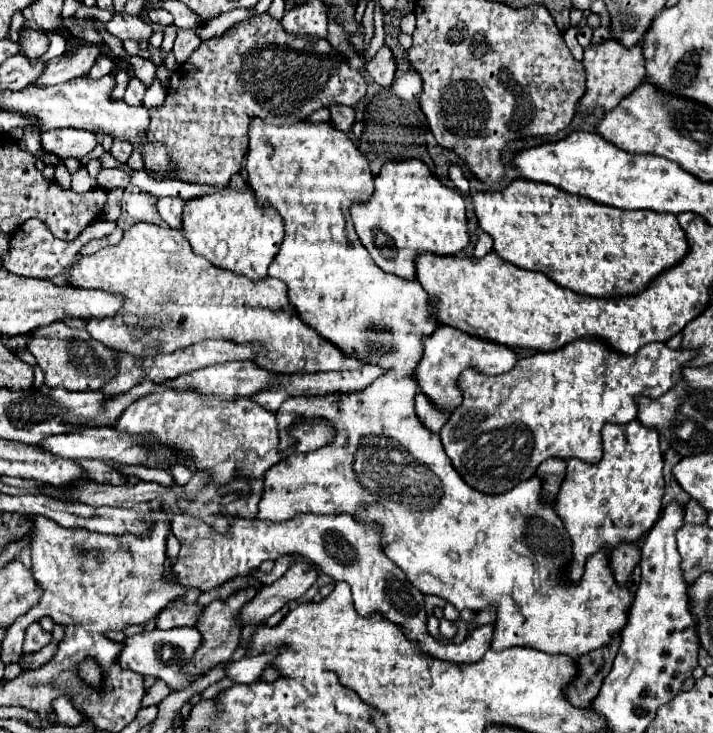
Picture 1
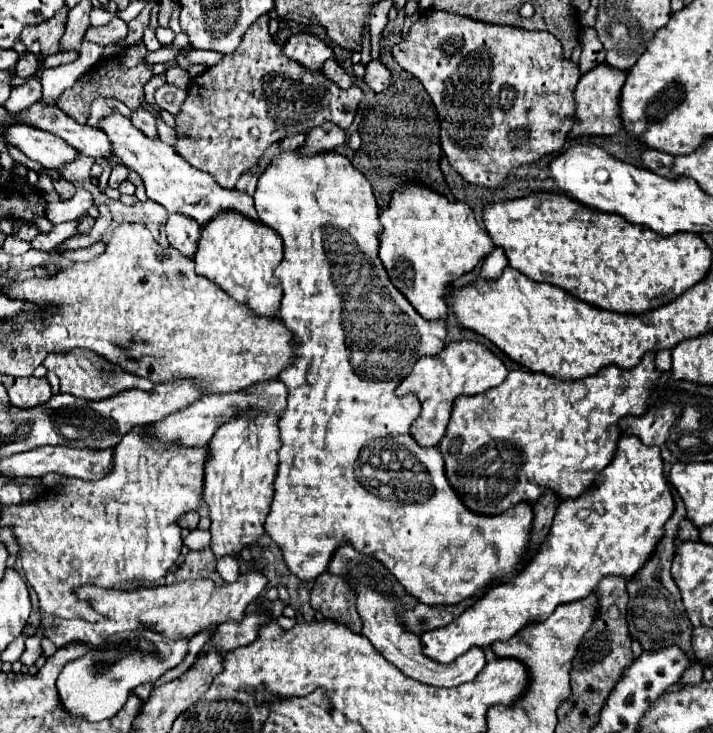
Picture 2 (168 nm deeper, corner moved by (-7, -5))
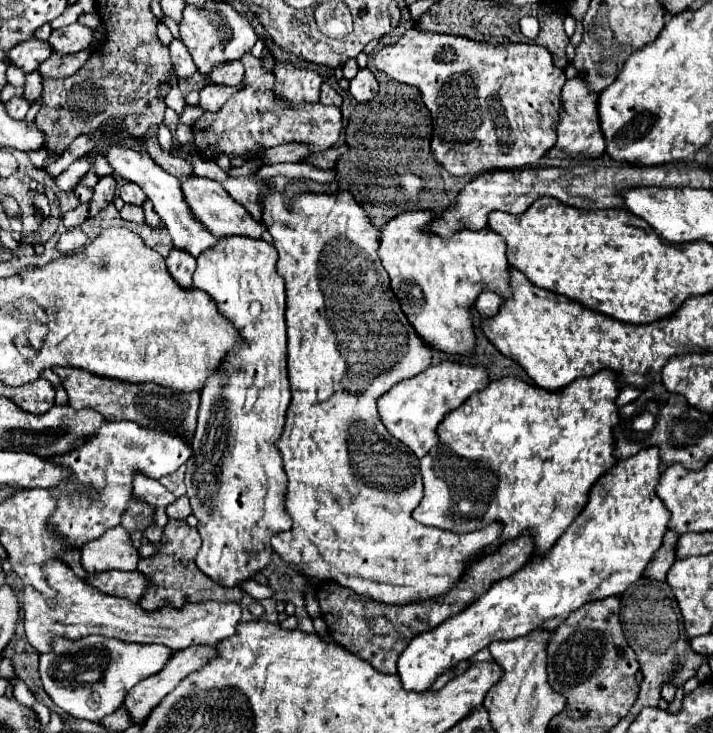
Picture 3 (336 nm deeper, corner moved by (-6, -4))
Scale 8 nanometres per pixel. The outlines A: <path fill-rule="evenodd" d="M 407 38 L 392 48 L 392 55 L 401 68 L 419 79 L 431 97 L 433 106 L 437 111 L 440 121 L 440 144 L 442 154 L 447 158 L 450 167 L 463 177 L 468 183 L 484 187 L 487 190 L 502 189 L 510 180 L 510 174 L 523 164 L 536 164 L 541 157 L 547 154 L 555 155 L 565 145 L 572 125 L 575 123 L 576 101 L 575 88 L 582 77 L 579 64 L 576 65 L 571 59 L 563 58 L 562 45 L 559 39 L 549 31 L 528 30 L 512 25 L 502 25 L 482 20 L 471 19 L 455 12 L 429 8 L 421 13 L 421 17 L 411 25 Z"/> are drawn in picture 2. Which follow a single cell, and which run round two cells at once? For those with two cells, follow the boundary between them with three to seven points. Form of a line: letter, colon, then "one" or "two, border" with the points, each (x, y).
A: one

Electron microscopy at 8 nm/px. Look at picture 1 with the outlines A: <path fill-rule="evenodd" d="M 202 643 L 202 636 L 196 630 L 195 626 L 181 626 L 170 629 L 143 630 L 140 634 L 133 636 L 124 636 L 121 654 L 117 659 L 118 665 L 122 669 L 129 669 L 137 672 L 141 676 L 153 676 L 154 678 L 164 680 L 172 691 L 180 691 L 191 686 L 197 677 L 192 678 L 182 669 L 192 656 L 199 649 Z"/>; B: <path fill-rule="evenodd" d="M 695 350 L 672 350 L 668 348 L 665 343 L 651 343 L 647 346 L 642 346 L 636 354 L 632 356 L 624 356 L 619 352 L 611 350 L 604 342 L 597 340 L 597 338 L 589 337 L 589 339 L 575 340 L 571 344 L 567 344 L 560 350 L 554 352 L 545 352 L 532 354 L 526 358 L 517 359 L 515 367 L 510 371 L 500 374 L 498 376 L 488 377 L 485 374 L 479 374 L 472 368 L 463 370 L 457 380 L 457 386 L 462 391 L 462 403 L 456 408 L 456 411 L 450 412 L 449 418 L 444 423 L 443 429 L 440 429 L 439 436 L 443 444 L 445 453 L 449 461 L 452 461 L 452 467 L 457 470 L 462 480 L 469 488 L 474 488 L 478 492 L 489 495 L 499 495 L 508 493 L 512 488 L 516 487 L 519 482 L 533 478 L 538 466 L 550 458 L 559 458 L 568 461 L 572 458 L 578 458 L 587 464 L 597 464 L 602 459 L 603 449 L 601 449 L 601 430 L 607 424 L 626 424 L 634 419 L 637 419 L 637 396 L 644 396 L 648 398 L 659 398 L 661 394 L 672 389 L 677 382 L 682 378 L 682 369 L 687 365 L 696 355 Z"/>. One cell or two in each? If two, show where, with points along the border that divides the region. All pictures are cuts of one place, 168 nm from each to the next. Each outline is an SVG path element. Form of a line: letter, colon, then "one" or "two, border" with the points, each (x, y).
A: one
B: one

